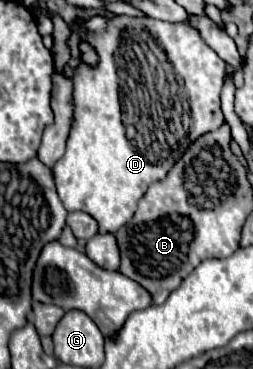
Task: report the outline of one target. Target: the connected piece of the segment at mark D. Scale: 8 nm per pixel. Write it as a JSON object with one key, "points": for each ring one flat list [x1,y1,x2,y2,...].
{"points":[[96,16,96,18,86,22,86,28,88,28,86,40,90,40,90,44,94,44,94,48,100,56,100,64,98,64,98,68,86,68,86,64,80,64,78,72,74,74,74,106,76,106,74,128,70,132,66,154,54,164,54,178,56,178,56,186,58,186,58,196,64,204,64,208,68,212,78,210,78,212,90,214,98,222,98,232,106,234,106,232,118,232,134,216,136,204,144,196,148,184,162,180,168,174,168,170,174,166,178,156,182,156,182,152,186,152,190,142,194,142,198,136,202,136,202,132,210,132,210,130,218,128,218,124,222,124,224,116,222,116,222,110,220,110,220,90,222,90,222,84,224,84,226,62,188,24,170,24,170,22,162,22,162,20,154,20,154,18]]}

